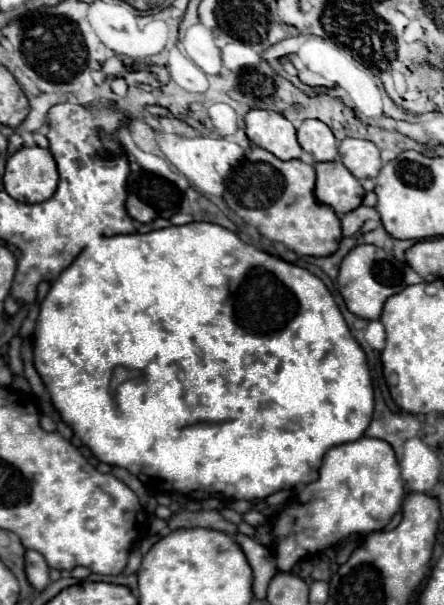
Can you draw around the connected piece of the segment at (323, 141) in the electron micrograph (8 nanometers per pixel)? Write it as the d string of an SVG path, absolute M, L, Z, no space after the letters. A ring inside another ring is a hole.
M304 120L298 128L298 142L314 156L314 162L330 162L338 158L338 142L332 130L320 120Z

